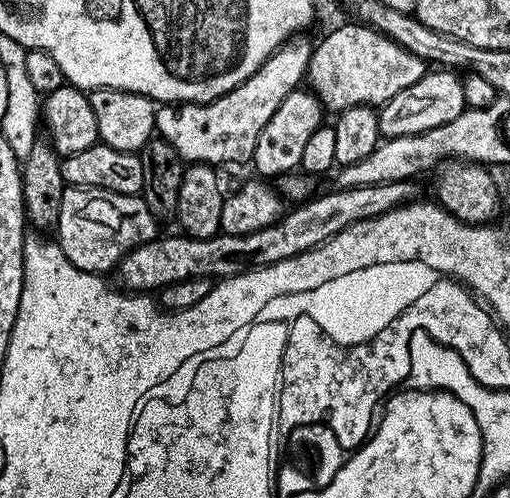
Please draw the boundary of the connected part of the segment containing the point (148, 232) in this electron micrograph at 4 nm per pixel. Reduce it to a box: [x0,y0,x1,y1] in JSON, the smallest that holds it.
[56,187,159,275]

